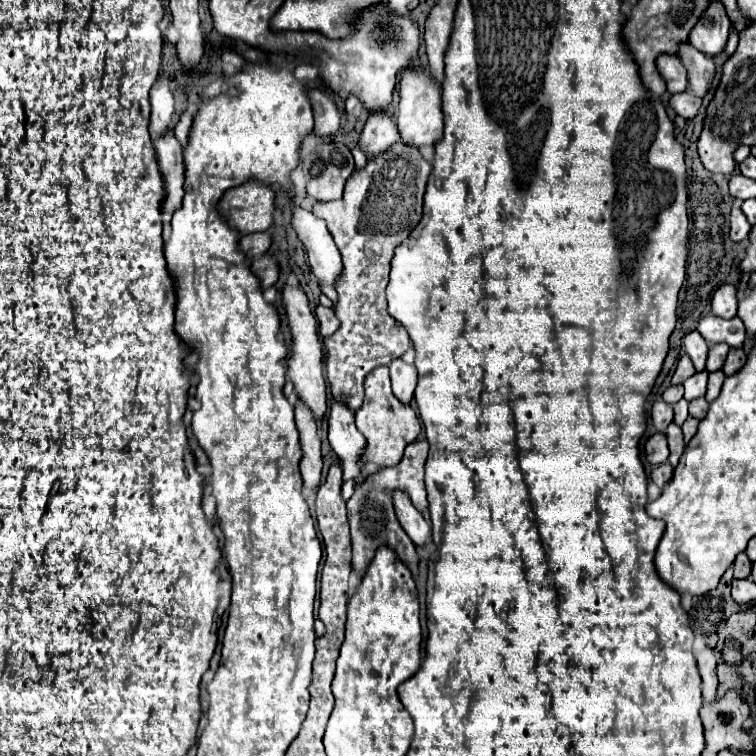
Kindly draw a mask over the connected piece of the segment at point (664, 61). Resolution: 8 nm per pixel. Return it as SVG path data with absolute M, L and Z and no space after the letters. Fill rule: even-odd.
M660 56L658 58L658 70L664 76L666 84L668 84L668 92L676 94L676 92L686 92L688 90L688 76L686 76L686 68L680 62L678 56Z

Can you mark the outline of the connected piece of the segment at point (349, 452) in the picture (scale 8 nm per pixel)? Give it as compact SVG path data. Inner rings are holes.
M332 402L330 406L328 440L338 458L342 458L343 480L362 478L360 458L364 454L366 440L358 432L352 412L340 402Z

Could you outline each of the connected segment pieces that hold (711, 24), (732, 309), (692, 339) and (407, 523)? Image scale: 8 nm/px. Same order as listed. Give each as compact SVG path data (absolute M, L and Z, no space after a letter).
M712 2L706 14L690 32L690 44L700 52L704 52L708 58L714 58L724 50L724 44L728 42L728 32L730 32L730 20L722 4Z
M722 284L712 296L712 314L720 318L734 318L736 316L736 286Z
M698 330L690 332L684 336L682 340L682 346L684 346L684 352L690 356L690 360L694 362L694 368L696 372L702 372L704 366L706 366L706 354L708 354L708 342L700 336Z
M394 490L392 502L394 502L394 510L396 510L398 522L402 524L404 532L412 538L412 542L416 546L426 546L428 544L428 538L430 538L430 524L412 506L408 494L402 492L402 490Z

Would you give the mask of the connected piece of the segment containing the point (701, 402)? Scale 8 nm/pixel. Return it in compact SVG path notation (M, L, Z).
M696 398L690 402L690 416L692 418L702 420L706 416L706 412L708 412L708 402L704 398Z

